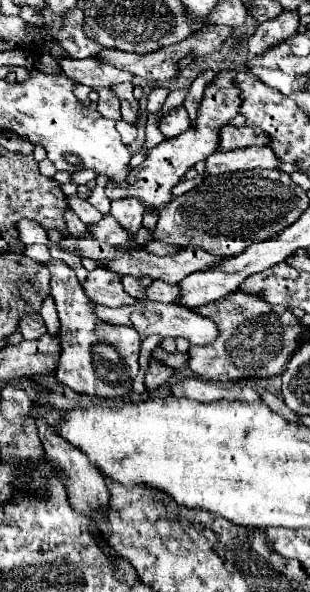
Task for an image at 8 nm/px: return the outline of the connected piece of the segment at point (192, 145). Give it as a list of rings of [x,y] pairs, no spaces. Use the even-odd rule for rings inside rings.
[[[232,71],[218,73],[214,83],[204,89],[204,101],[202,101],[198,117],[196,117],[196,127],[188,129],[188,133],[184,131],[180,137],[164,139],[160,145],[152,147],[148,151],[148,155],[152,155],[152,161],[142,163],[142,175],[136,173],[130,181],[126,179],[124,183],[108,183],[106,185],[108,199],[116,201],[120,197],[140,197],[148,211],[158,213],[160,209],[164,209],[172,201],[172,187],[178,183],[178,179],[182,179],[192,165],[206,159],[212,151],[218,149],[218,131],[220,131],[220,127],[226,125],[232,117],[238,115],[240,93],[232,85],[232,77],[234,77]]]

